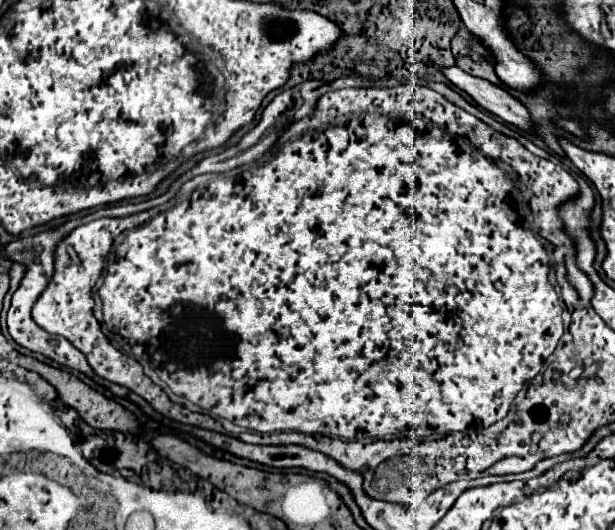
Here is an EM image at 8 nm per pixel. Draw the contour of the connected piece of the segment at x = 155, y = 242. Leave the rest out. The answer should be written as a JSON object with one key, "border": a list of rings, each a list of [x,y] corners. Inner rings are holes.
{"border":[[[417,83],[397,85],[389,89],[355,87],[355,89],[329,91],[319,97],[315,111],[309,117],[291,123],[285,129],[285,133],[279,135],[279,139],[271,145],[267,155],[271,157],[265,161],[259,163],[255,161],[251,165],[237,167],[229,173],[193,177],[177,191],[177,195],[171,201],[153,207],[149,211],[135,213],[129,217],[103,217],[87,225],[75,227],[67,237],[63,237],[57,243],[55,271],[49,285],[45,287],[45,291],[39,295],[39,299],[31,309],[33,321],[47,333],[61,335],[67,341],[71,341],[87,357],[91,369],[99,377],[123,385],[133,393],[141,395],[161,415],[185,425],[195,425],[217,433],[223,433],[223,427],[215,419],[229,419],[239,427],[261,433],[261,435],[239,433],[237,439],[245,443],[303,445],[307,449],[331,455],[341,467],[361,473],[365,493],[377,501],[401,503],[407,507],[407,511],[413,511],[413,507],[425,499],[425,491],[421,491],[421,483],[433,483],[433,479],[439,479],[445,485],[445,473],[437,473],[437,469],[451,473],[453,465],[449,463],[449,459],[459,461],[461,475],[463,475],[461,479],[479,477],[479,473],[483,473],[487,467],[491,467],[493,463],[505,457],[503,443],[507,441],[503,433],[499,437],[497,435],[491,437],[491,431],[467,431],[467,429],[469,427],[485,429],[495,421],[503,419],[509,413],[509,407],[517,397],[517,393],[537,377],[545,359],[555,351],[563,335],[563,319],[561,319],[563,307],[559,303],[555,287],[549,281],[560,287],[561,298],[571,314],[579,304],[579,295],[566,277],[565,255],[553,253],[553,267],[549,253],[543,245],[543,237],[549,239],[549,247],[555,247],[555,241],[561,239],[573,243],[573,239],[563,231],[563,225],[559,223],[559,205],[579,195],[577,181],[563,167],[547,159],[535,157],[517,139],[493,131],[487,123],[459,109],[437,91]],[[103,261],[107,261],[107,267],[103,275],[103,285],[99,289],[99,297],[103,301],[103,319],[107,329],[113,335],[121,335],[121,339],[127,341],[131,349],[129,353],[139,361],[147,361],[149,367],[159,375],[159,379],[171,389],[173,395],[185,397],[193,405],[207,411],[211,417],[201,413],[191,413],[187,407],[173,403],[143,373],[143,367],[133,357],[122,355],[101,333],[101,327],[91,311],[93,309],[91,287],[101,277]],[[431,435],[439,435],[439,437],[447,435],[445,439],[421,443],[421,445],[429,443],[429,451],[437,453],[435,457],[439,459],[435,459],[433,455],[431,457],[429,455],[377,455],[377,451],[373,451],[373,447],[385,447],[385,443],[389,443],[385,439],[395,439],[395,437],[423,439]]]}

